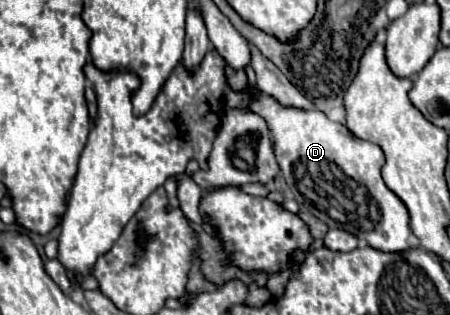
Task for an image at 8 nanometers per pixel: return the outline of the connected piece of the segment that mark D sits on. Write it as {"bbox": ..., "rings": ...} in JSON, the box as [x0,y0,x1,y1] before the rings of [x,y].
{"bbox":[248,92,408,252],"rings":[[[256,92],[256,100],[248,106],[270,122],[274,134],[274,150],[288,188],[294,198],[328,228],[340,228],[366,240],[382,252],[408,250],[408,210],[402,200],[386,188],[380,168],[384,166],[382,150],[366,140],[354,138],[344,124],[332,122],[320,110],[284,108],[274,98]]]}

